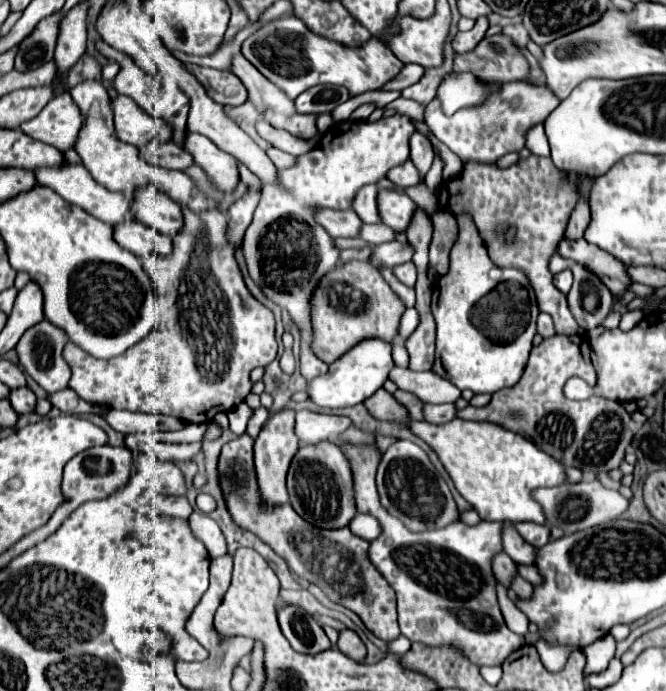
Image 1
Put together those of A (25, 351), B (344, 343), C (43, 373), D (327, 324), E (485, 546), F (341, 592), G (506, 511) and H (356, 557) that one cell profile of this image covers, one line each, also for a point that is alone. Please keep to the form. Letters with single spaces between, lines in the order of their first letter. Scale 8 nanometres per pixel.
A C
B D
E
F H
G

